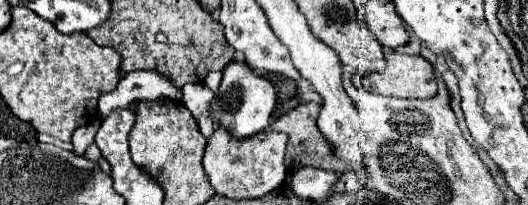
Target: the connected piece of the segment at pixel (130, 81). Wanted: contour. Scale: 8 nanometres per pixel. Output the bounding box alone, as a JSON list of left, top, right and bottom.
[100,72,180,118]

